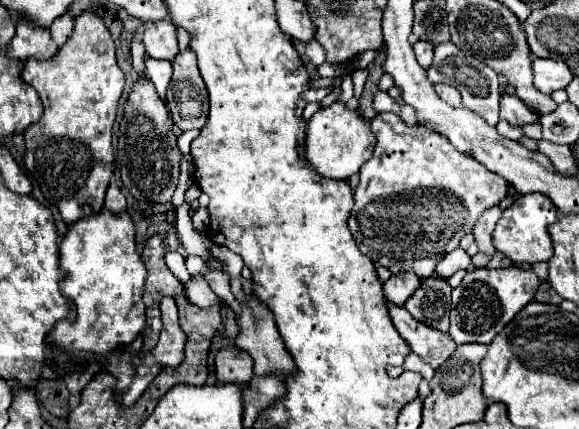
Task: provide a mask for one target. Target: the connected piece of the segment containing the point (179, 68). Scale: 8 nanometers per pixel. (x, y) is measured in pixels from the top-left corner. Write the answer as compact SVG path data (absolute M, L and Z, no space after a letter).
M183 50L173 58L173 78L165 98L173 122L183 132L203 128L209 114L209 98L191 50Z

